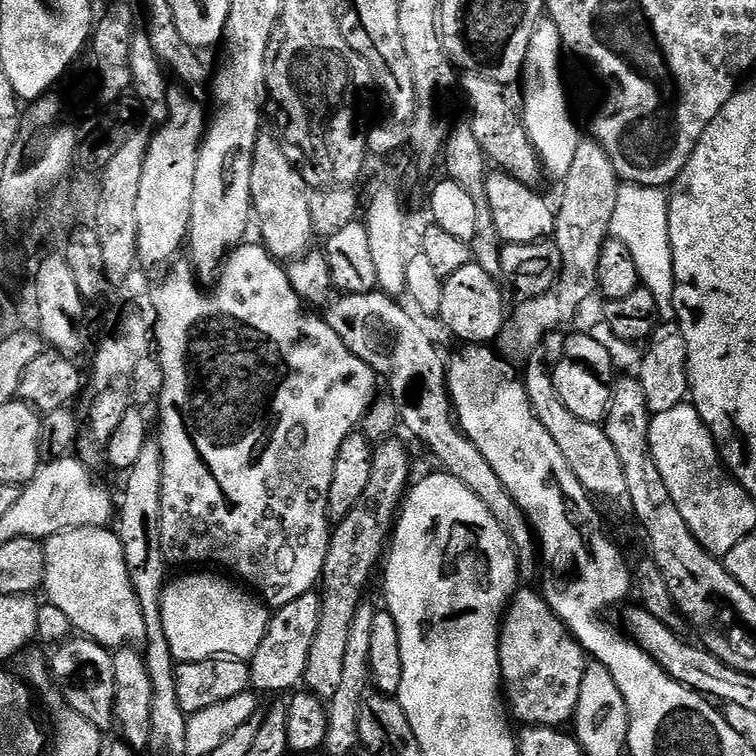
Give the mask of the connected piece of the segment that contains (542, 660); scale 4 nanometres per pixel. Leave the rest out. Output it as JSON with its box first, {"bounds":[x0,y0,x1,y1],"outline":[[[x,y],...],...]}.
{"bounds":[500,586,586,726],"outline":[[[524,586],[517,591],[512,597],[505,613],[503,621],[500,625],[500,678],[502,681],[502,692],[506,697],[507,707],[510,709],[511,715],[521,721],[524,726],[564,726],[564,723],[571,721],[576,715],[576,707],[578,706],[578,694],[582,686],[582,674],[586,667],[586,653],[584,647],[572,637],[572,633],[554,614],[554,610],[550,610],[550,606],[544,601],[543,595],[539,591],[531,592],[531,587]]]}

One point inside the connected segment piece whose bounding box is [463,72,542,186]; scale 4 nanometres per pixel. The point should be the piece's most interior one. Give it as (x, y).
(497, 120)

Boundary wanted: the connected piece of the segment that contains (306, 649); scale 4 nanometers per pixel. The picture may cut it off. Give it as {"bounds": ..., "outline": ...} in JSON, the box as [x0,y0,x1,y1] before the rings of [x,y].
{"bounds":[250,591,320,693],"outline":[[[315,591],[307,592],[302,598],[271,613],[266,638],[262,638],[262,646],[258,646],[250,661],[251,687],[257,693],[288,691],[291,693],[301,687],[306,674],[306,658],[310,658],[310,646],[314,646],[314,634],[318,634],[319,617],[320,598]]]}

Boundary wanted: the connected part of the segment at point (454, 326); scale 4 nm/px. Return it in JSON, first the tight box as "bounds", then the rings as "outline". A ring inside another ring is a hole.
{"bounds":[439,262,506,346],"outline":[[[475,262],[462,266],[462,270],[454,270],[443,281],[441,290],[441,308],[439,322],[445,324],[458,339],[464,340],[468,346],[484,346],[501,335],[506,323],[506,308],[502,302],[504,296],[500,293],[497,277],[482,270]]]}

